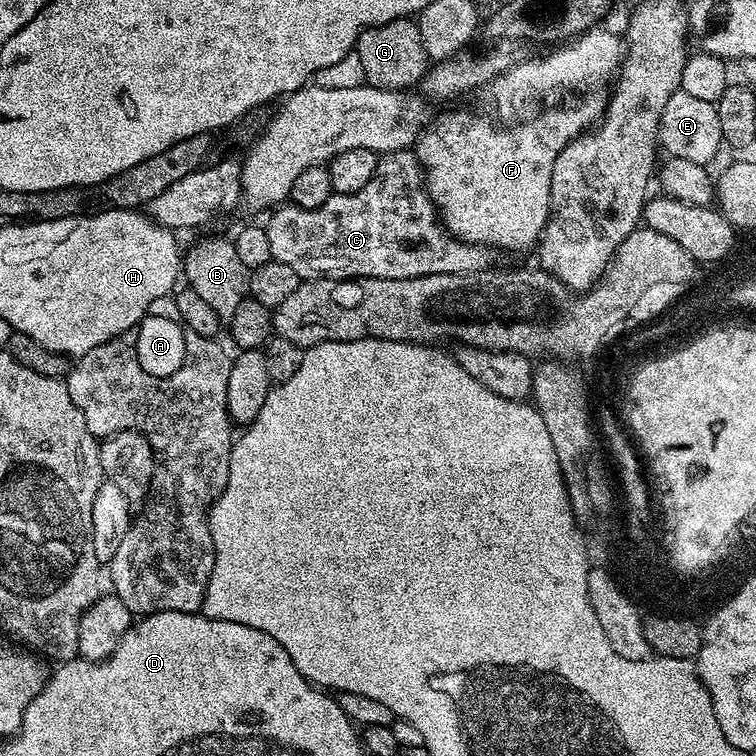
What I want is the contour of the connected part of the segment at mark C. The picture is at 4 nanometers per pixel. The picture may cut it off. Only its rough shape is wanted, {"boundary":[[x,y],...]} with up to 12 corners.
{"boundary":[[415,151],[354,194],[288,202],[272,259],[304,280],[482,272],[449,234]]}

